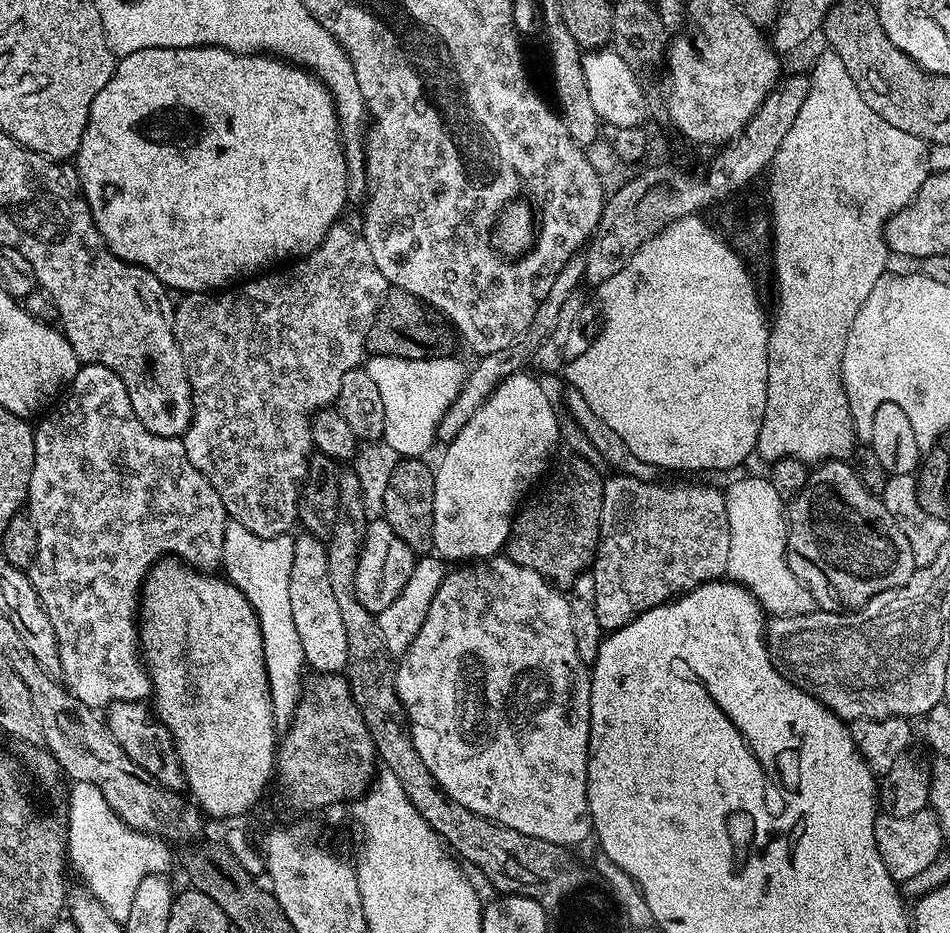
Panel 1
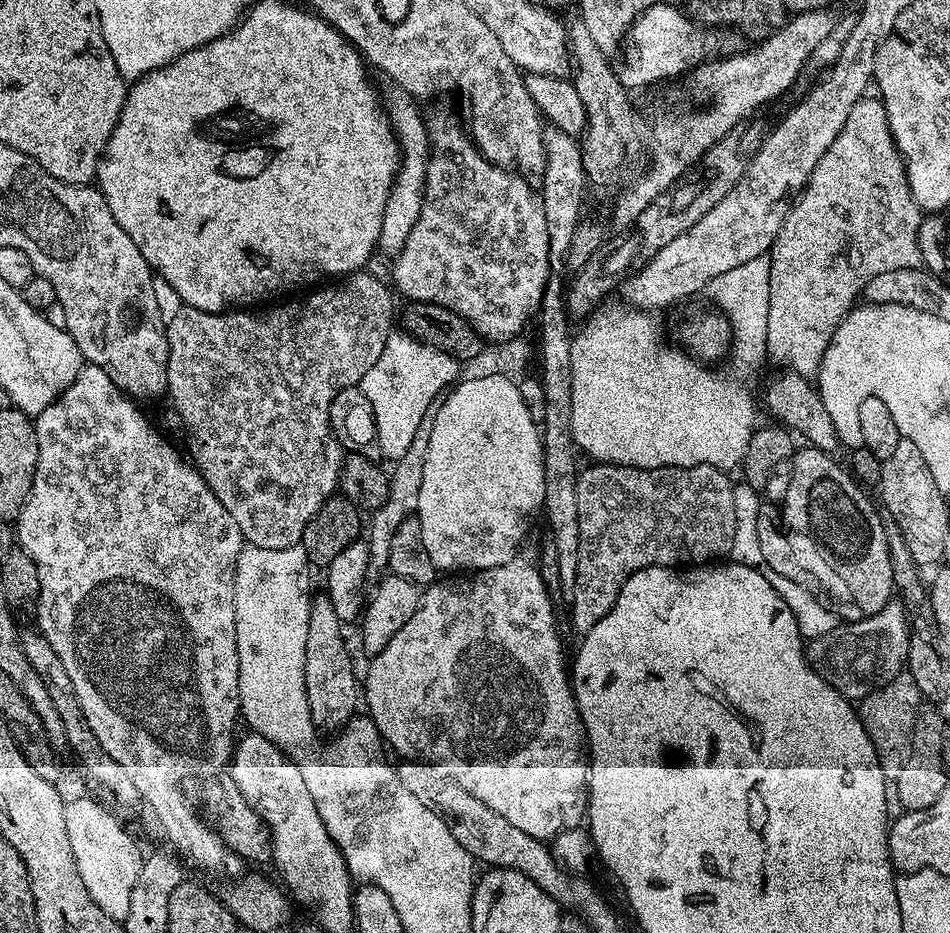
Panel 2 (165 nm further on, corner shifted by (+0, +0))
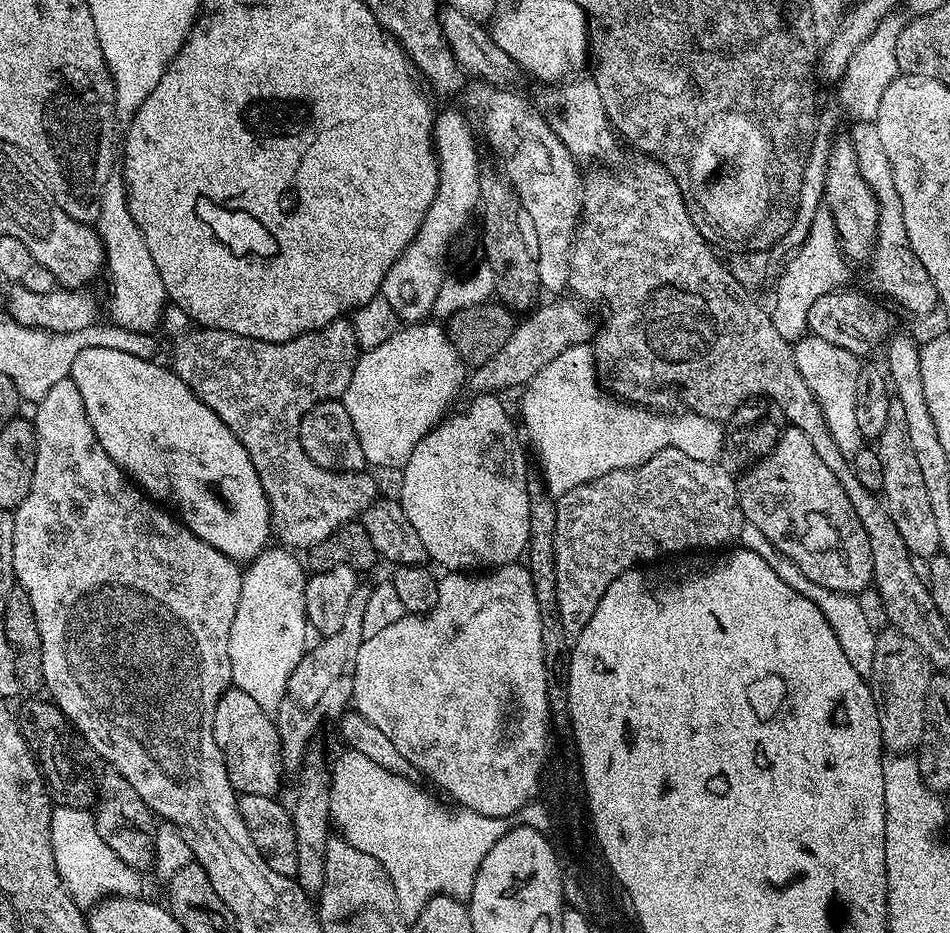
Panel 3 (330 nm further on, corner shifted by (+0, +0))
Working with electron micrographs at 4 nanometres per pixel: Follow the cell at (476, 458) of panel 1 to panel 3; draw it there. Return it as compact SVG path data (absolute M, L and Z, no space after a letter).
M480 394L475 399L465 412L449 415L426 433L402 465L404 477L400 480L398 499L404 516L410 518L410 526L418 530L428 560L441 564L444 570L500 568L503 564L517 563L528 547L530 502L527 482L530 467L524 461L517 421L508 417L499 395Z

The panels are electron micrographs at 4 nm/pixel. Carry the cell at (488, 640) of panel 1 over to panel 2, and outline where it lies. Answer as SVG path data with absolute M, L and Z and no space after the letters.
M517 558L517 559L515 559L515 560L511 560L511 561L510 561L510 562L506 562L506 563L505 563L505 564L503 564L503 565L502 565L502 566L494 566L494 567L493 567L493 568L481 568L481 569L479 569L479 571L477 571L477 572L476 572L476 573L475 573L475 575L473 575L473 576L471 576L471 575L468 575L468 574L456 574L456 575L453 575L453 576L452 576L452 577L451 577L451 578L440 578L440 579L437 579L437 581L436 581L436 583L435 583L435 584L429 584L429 585L427 585L427 587L425 587L425 588L424 588L424 589L423 589L423 592L422 592L422 595L421 595L421 598L420 598L420 605L419 605L419 606L418 606L418 610L414 610L414 614L413 614L413 616L411 616L411 617L410 617L410 622L406 622L406 626L402 626L402 630L398 630L398 634L394 634L394 638L390 638L390 642L389 642L389 643L388 643L388 644L386 644L386 645L383 645L383 647L381 647L381 648L380 648L380 649L379 649L379 651L377 651L377 652L380 652L380 653L378 653L378 654L377 654L377 656L376 656L376 657L374 657L374 658L373 658L373 660L372 660L372 665L370 665L370 666L369 666L369 668L368 668L368 673L366 673L366 674L365 674L365 676L362 676L362 700L363 700L363 703L364 703L364 700L365 700L365 702L366 702L366 703L368 703L368 708L366 708L366 712L367 712L367 715L369 715L369 716L371 716L371 718L372 718L372 721L374 721L374 722L375 722L375 724L376 724L376 728L377 728L377 730L379 730L379 731L380 731L380 738L381 738L381 741L384 741L384 742L386 742L386 744L387 744L387 747L388 747L388 744L389 744L389 746L390 746L390 747L392 747L392 748L393 748L393 750L394 750L394 751L396 751L396 752L401 752L401 754L402 754L402 755L401 755L401 757L404 757L404 758L411 758L411 759L414 759L414 760L423 760L423 761L425 761L425 762L427 762L427 763L430 763L430 764L434 764L434 765L437 765L437 766L439 766L439 767L440 767L440 768L441 768L441 769L442 769L442 771L443 771L443 773L444 773L444 775L446 775L446 776L448 776L448 777L449 777L449 778L450 778L450 779L452 779L452 780L453 780L453 781L454 781L454 782L458 782L458 786L462 786L462 790L470 790L470 794L474 794L474 798L478 798L478 802L486 802L486 806L490 806L490 810L495 810L495 812L497 812L497 813L498 813L498 814L502 814L502 818L506 818L506 822L510 822L510 826L518 826L518 830L526 830L526 834L530 834L530 835L531 835L531 836L533 836L533 837L534 837L534 838L538 838L538 839L539 839L539 840L543 840L543 841L545 841L545 842L552 842L552 841L554 841L554 839L555 839L555 838L556 838L556 836L558 836L558 835L560 835L560 834L562 834L562 833L563 833L563 832L564 832L564 831L569 831L569 830L571 830L571 829L572 829L572 828L578 828L578 827L581 827L581 825L583 825L583 824L584 824L584 823L585 823L585 820L586 820L586 809L587 809L587 807L588 807L588 774L589 774L589 771L590 771L590 756L589 756L589 753L588 753L588 752L587 752L587 751L586 751L586 737L585 737L585 734L584 734L584 724L583 724L583 723L582 723L582 721L581 721L581 720L580 720L580 711L579 711L579 710L578 710L578 706L577 706L577 705L576 705L576 693L575 693L575 691L574 691L574 689L573 689L573 687L572 687L572 685L571 685L571 683L570 683L570 672L569 672L569 669L568 669L568 668L567 668L567 667L566 667L566 660L565 660L565 664L564 664L564 648L563 648L563 646L562 646L562 645L560 645L560 639L562 639L562 633L561 633L561 632L560 632L560 631L559 631L559 629L557 629L557 628L556 628L556 616L557 616L557 613L558 613L558 612L557 612L557 609L556 609L556 608L554 608L554 609L552 609L552 600L551 600L551 598L550 598L550 597L548 597L548 595L550 595L550 589L549 589L549 588L548 588L548 587L547 587L547 585L545 585L545 584L544 584L544 582L543 582L543 579L542 579L542 577L541 577L541 576L540 576L540 570L539 570L539 567L537 567L537 565L536 565L536 564L535 564L535 563L532 563L532 564L527 564L527 562L526 562L526 561L524 561L524 560L523 560L523 558Z

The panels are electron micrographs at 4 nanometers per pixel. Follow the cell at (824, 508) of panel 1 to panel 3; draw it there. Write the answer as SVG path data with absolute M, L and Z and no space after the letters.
M785 427L772 453L741 472L736 480L736 497L745 521L758 526L810 582L853 594L860 594L873 583L870 538L858 522L858 514L854 514L842 482L818 458L818 450L802 430Z

